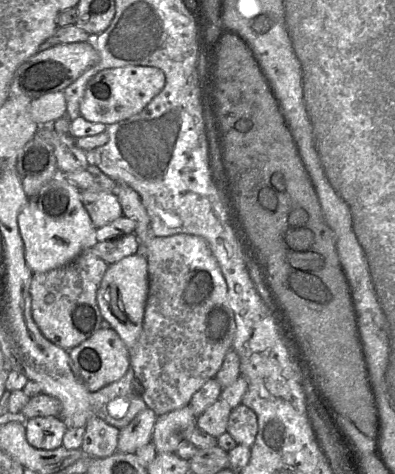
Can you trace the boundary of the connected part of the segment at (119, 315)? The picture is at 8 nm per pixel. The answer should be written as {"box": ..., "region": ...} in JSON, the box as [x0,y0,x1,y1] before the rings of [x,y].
{"box":[96,250,148,352],"region":[[[143,250],[109,265],[96,294],[101,316],[117,332],[129,352],[136,345],[142,333],[148,294],[148,263]]]}

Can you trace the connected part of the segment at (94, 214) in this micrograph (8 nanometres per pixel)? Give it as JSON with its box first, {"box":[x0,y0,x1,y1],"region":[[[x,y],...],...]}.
{"box":[81,191,123,229],"region":[[[81,191],[81,201],[97,229],[123,216],[121,204],[113,192]]]}

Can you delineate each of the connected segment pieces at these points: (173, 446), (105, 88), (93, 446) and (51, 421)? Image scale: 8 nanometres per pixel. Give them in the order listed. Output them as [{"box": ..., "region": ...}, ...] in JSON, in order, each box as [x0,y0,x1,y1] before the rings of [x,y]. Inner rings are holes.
[{"box":[152,404,197,453],"region":[[[190,404],[157,416],[152,436],[156,453],[175,453],[186,429],[194,427],[197,418]]]},{"box":[80,65,165,125],"region":[[[129,65],[104,69],[95,74],[86,86],[80,116],[89,122],[111,125],[140,113],[165,86],[165,74],[156,67]]]},{"box":[81,416,119,458],"region":[[[93,416],[86,423],[81,448],[87,456],[105,458],[118,451],[119,429]]]},{"box":[24,417,67,450],"region":[[[34,417],[24,423],[28,443],[41,450],[54,450],[62,446],[63,436],[67,430],[60,417]]]}]

